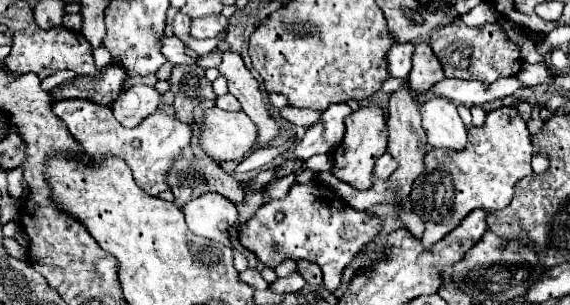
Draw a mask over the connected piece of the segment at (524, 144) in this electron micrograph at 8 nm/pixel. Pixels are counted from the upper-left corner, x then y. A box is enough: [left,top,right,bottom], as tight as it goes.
[411,107,533,249]

